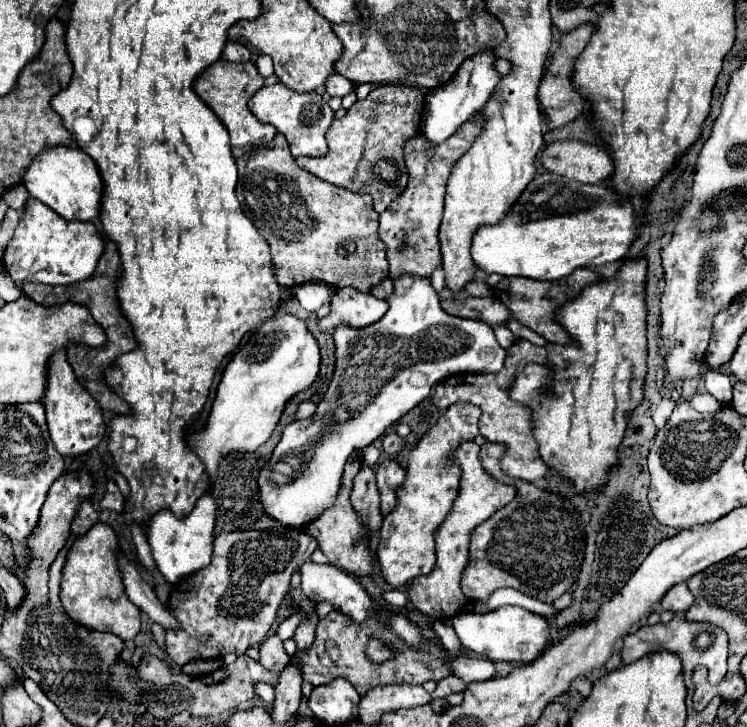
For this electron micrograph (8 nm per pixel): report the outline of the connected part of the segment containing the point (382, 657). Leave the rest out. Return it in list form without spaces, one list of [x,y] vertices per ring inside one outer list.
[[[371,637],[371,639],[369,639],[369,643],[367,643],[367,647],[365,647],[365,653],[367,653],[369,661],[373,661],[373,663],[383,663],[383,661],[393,659],[393,651],[389,649],[389,645],[383,643],[383,641],[377,639],[377,637]]]

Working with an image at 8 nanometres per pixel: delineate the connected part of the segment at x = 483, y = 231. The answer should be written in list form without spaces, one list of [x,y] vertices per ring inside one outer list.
[[[541,173],[527,183],[525,191],[517,197],[517,203],[513,203],[501,223],[477,227],[471,243],[471,257],[477,269],[485,271],[487,275],[497,273],[505,277],[557,281],[571,275],[577,267],[599,267],[625,259],[629,255],[629,247],[637,239],[637,229],[641,225],[643,221],[635,219],[629,201],[619,203],[619,197],[613,189],[605,185],[583,185],[561,175]]]

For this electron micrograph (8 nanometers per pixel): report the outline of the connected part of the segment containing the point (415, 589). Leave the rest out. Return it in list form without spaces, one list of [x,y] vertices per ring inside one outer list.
[[[467,441],[467,443],[461,443],[457,447],[457,451],[451,455],[453,463],[461,469],[459,495],[457,495],[449,515],[445,517],[441,527],[437,527],[437,531],[435,531],[435,555],[437,555],[435,569],[425,577],[413,579],[411,587],[407,591],[411,605],[429,619],[447,619],[447,617],[453,617],[463,611],[463,607],[467,605],[469,599],[465,599],[465,595],[459,587],[459,581],[461,581],[461,575],[469,561],[467,555],[469,555],[471,531],[473,531],[473,527],[477,527],[479,523],[489,519],[489,515],[493,515],[497,509],[505,507],[505,503],[509,503],[515,497],[515,487],[497,483],[493,477],[489,477],[481,469],[477,453],[479,453],[479,445],[473,441]]]

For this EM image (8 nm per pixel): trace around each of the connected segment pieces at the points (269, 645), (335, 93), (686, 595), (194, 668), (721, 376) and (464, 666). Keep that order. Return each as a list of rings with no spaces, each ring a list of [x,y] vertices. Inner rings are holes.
[[[277,635],[269,637],[265,643],[261,643],[259,647],[259,663],[265,665],[265,669],[269,671],[283,671],[287,667],[287,663],[291,661],[291,657],[285,653],[281,639],[277,639]]]
[[[337,73],[329,75],[329,81],[325,81],[325,91],[327,91],[331,97],[343,97],[343,95],[347,95],[353,87],[355,87],[355,85],[353,85],[349,79],[345,79],[345,77],[337,75]]]
[[[685,583],[673,585],[673,587],[665,593],[665,597],[661,599],[661,607],[663,607],[665,611],[673,611],[673,613],[677,613],[677,611],[687,611],[691,605],[693,605],[693,595],[691,595],[691,591],[689,591],[689,587],[687,587]]]
[[[215,659],[215,661],[193,661],[181,667],[181,671],[185,671],[185,675],[207,675],[209,671],[217,671],[223,667],[223,659]]]
[[[707,369],[705,375],[705,387],[707,391],[721,403],[721,405],[729,405],[731,403],[731,377],[723,371],[715,371],[715,369]]]
[[[457,657],[451,661],[451,667],[453,667],[453,675],[461,677],[465,683],[489,681],[495,677],[493,663],[479,657],[465,657],[465,659]]]

